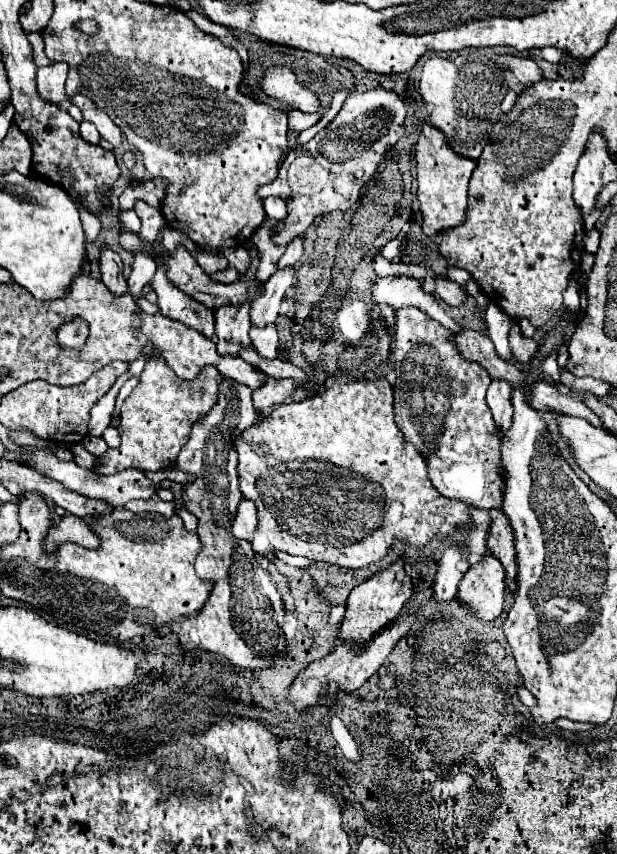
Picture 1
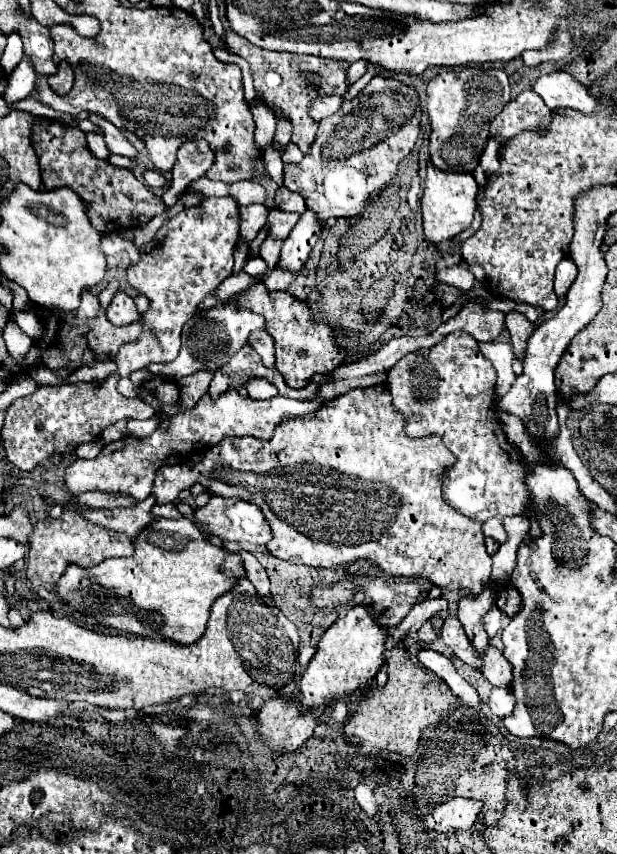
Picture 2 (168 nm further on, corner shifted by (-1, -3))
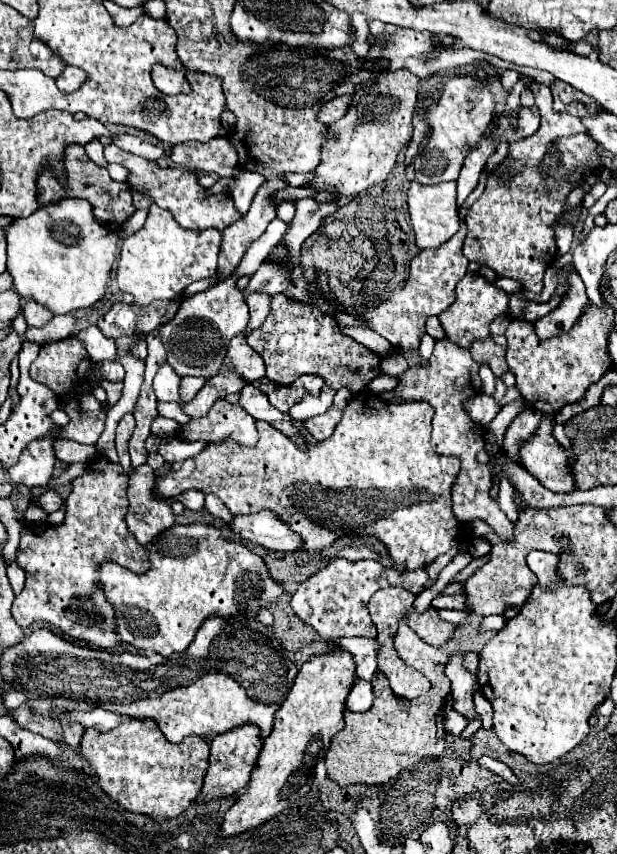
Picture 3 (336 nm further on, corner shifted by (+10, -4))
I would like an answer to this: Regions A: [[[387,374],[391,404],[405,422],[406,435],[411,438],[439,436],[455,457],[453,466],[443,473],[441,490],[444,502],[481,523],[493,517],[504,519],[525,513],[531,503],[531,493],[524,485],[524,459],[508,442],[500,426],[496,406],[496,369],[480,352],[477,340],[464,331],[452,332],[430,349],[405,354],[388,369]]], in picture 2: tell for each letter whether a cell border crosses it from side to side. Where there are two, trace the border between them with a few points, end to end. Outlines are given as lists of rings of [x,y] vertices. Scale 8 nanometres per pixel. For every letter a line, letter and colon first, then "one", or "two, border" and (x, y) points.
A: one

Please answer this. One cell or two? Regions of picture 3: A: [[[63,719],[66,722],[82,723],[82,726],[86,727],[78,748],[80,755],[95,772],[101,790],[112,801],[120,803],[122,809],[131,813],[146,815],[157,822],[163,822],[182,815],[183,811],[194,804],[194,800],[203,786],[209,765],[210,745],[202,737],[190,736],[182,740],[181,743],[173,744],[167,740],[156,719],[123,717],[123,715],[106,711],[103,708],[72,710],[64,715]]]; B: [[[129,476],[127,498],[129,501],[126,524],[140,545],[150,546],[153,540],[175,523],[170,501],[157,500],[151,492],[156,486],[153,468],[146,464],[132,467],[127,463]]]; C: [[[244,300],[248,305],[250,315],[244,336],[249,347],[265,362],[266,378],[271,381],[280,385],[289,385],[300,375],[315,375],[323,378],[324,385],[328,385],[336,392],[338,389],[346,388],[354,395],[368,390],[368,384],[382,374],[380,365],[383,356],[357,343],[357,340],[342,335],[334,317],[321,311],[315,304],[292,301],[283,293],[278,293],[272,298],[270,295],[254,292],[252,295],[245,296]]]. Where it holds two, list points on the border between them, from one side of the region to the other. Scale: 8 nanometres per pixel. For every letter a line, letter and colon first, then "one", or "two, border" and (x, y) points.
A: two, border (128, 719), (108, 731), (97, 730), (91, 727), (86, 728)
B: one
C: two, border (271, 297), (267, 316), (257, 328), (246, 336)

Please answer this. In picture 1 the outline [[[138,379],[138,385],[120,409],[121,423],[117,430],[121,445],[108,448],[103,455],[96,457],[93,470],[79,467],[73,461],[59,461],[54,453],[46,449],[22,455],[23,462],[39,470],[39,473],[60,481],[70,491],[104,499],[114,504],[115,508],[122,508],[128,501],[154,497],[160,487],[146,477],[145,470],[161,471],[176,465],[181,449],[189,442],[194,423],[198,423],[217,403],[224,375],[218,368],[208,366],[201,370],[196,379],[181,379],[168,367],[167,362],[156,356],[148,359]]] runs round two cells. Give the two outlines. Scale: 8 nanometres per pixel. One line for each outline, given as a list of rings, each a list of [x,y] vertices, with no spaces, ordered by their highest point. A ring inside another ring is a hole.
[[[156,356],[148,359],[138,379],[138,385],[128,395],[120,409],[121,423],[117,430],[121,436],[121,445],[108,448],[103,455],[96,457],[97,463],[92,470],[96,475],[114,475],[115,472],[130,468],[161,471],[176,465],[181,449],[189,442],[194,423],[198,423],[199,419],[207,415],[217,403],[220,383],[223,382],[224,375],[221,375],[218,368],[208,366],[201,370],[196,379],[181,379],[168,367],[167,362],[161,361],[160,357]]]
[[[41,449],[35,453],[22,455],[23,462],[30,464],[35,470],[43,475],[51,476],[51,479],[60,481],[64,487],[70,491],[78,491],[85,496],[95,499],[104,499],[109,504],[114,504],[115,508],[122,508],[122,505],[132,500],[146,500],[156,495],[159,484],[150,481],[144,469],[130,468],[124,471],[115,472],[114,475],[96,475],[90,469],[79,467],[73,461],[63,462],[46,449]]]

